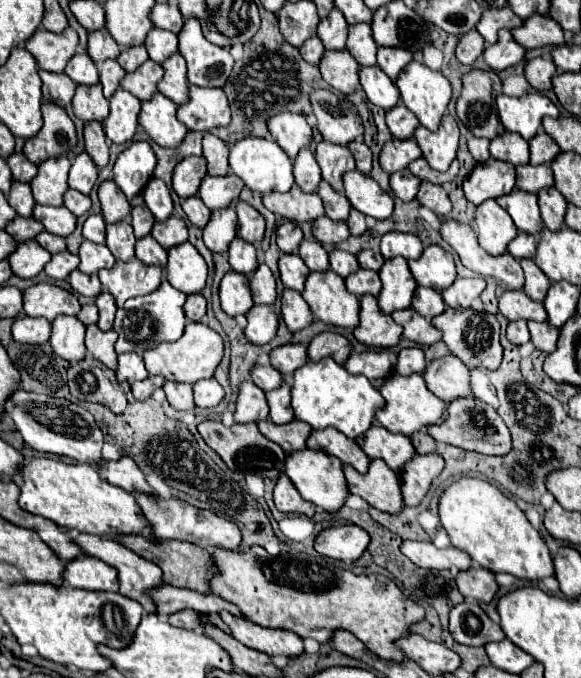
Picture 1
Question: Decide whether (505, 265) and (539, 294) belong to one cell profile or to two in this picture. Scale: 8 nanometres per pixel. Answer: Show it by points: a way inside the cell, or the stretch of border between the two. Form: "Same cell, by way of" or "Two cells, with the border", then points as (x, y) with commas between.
Two cells, with the border (520, 261), (525, 276), (525, 284), (523, 285), (523, 290)

